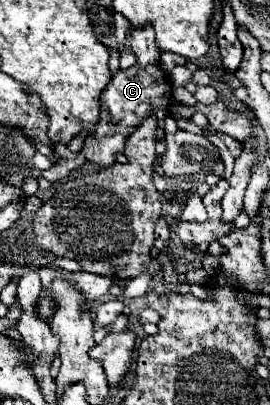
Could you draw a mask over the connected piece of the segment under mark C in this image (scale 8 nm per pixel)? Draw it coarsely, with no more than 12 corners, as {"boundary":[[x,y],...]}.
{"boundary":[[160,64],[114,72],[102,124],[82,156],[110,166],[130,134],[156,116],[156,142],[172,106]]}

